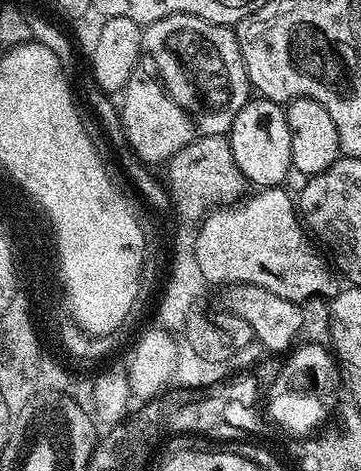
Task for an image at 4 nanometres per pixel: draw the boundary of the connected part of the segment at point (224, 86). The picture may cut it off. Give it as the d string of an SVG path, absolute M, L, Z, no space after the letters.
M167 16L155 20L143 29L143 51L152 55L156 63L155 75L174 102L182 106L192 117L195 127L205 136L223 136L232 127L238 110L250 99L250 85L240 44L231 27L211 24L197 16Z

